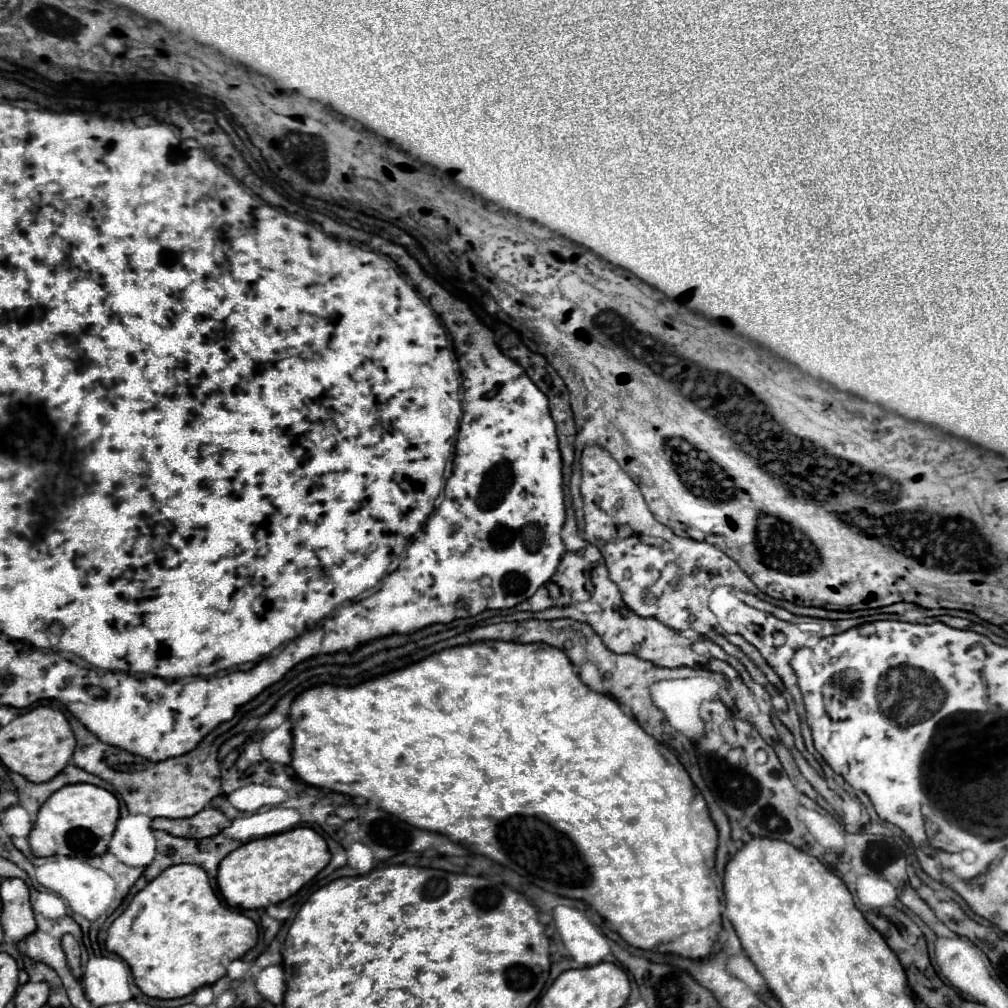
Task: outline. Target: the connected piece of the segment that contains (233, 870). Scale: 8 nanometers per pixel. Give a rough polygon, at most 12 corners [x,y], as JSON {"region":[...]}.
{"region":[[310,827],[252,839],[218,867],[230,907],[266,909],[328,861]]}

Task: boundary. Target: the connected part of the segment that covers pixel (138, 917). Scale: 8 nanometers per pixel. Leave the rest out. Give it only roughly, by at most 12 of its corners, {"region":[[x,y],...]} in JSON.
{"region":[[172,865],[106,949],[144,995],[178,999],[248,953],[256,923],[202,867]]}

